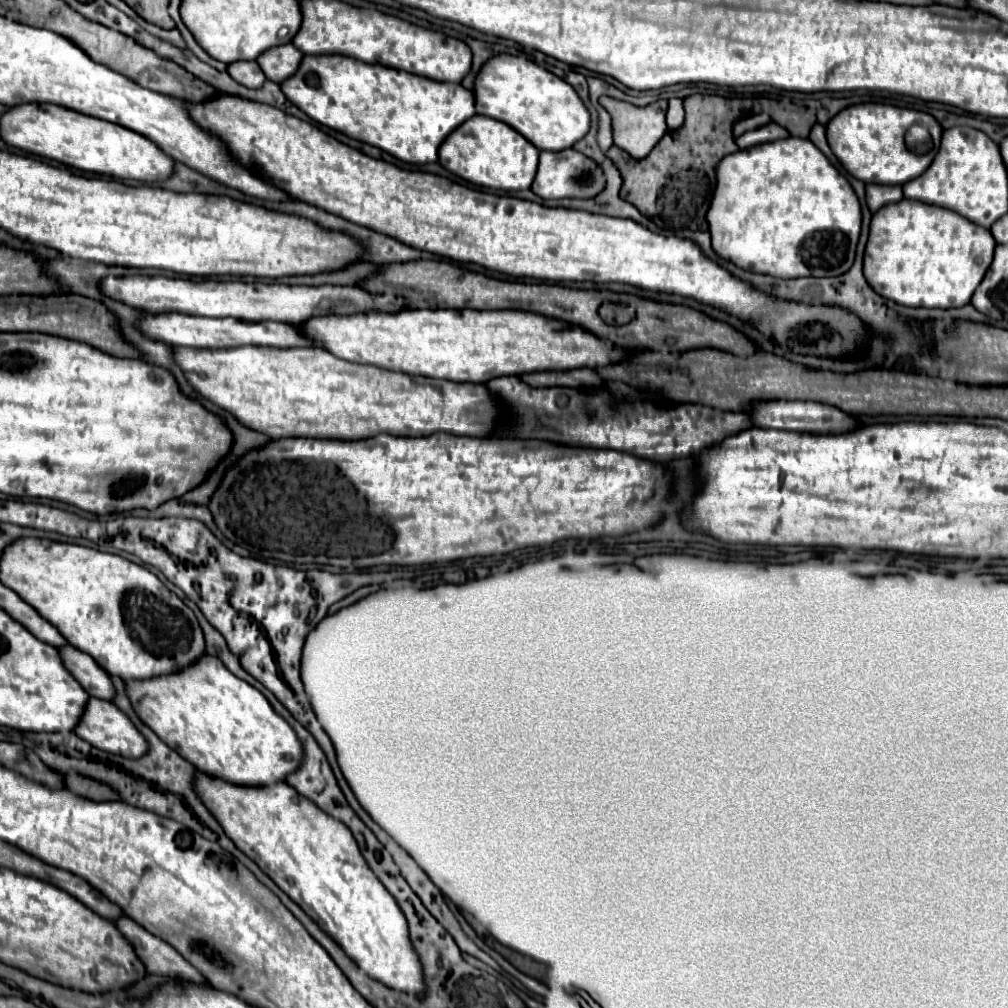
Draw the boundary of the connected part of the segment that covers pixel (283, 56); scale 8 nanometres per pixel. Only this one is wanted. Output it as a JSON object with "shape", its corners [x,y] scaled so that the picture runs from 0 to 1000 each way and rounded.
{"shape":[[[282,44],[282,46],[272,46],[270,50],[264,50],[262,54],[258,54],[258,58],[254,62],[258,63],[258,67],[266,79],[278,83],[296,69],[300,56],[302,54],[298,50],[294,50],[294,46]]]}

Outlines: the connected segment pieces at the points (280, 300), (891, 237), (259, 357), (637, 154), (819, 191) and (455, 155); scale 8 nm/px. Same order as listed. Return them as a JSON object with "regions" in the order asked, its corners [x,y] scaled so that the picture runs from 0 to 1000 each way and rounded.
{"regions":[[[[127,274],[127,276],[105,276],[101,280],[101,290],[113,298],[119,298],[137,308],[159,312],[159,310],[179,310],[190,313],[206,315],[234,315],[244,319],[284,319],[294,321],[308,317],[310,313],[347,313],[355,310],[385,310],[393,312],[401,308],[397,296],[385,296],[381,292],[367,292],[357,284],[286,284],[286,282],[262,282],[262,280],[216,280],[216,278],[173,278],[161,274]]],[[[895,196],[885,204],[875,204],[863,220],[863,234],[857,250],[857,276],[877,296],[895,304],[915,306],[952,306],[962,302],[968,284],[974,280],[986,252],[988,240],[982,228],[960,220],[956,214],[933,206],[915,202],[911,198]]],[[[238,343],[238,345],[222,345],[222,347],[206,347],[206,345],[173,345],[173,355],[187,373],[188,381],[194,385],[196,391],[210,397],[218,405],[230,409],[240,421],[244,421],[250,427],[256,427],[260,431],[266,431],[270,437],[276,435],[329,435],[329,437],[361,437],[375,431],[389,431],[389,433],[427,433],[431,429],[444,429],[452,433],[472,433],[482,435],[488,433],[492,421],[496,419],[496,403],[490,395],[488,387],[482,385],[482,381],[452,381],[452,379],[433,379],[431,375],[409,375],[407,371],[393,371],[387,367],[377,367],[373,363],[361,363],[361,361],[349,361],[333,355],[325,347],[319,345],[258,345],[258,343]]],[[[597,95],[595,103],[601,107],[601,111],[607,115],[607,133],[609,133],[609,143],[617,149],[621,149],[627,157],[639,157],[653,141],[655,137],[661,133],[663,125],[661,125],[661,107],[663,101],[661,99],[653,99],[647,101],[639,107],[605,97],[605,95]]],[[[780,137],[732,149],[714,159],[710,167],[710,188],[700,212],[708,250],[736,268],[768,276],[796,276],[837,272],[847,260],[853,234],[853,200],[821,157],[798,137]]],[[[472,113],[464,117],[464,121],[456,123],[438,141],[435,149],[435,161],[438,167],[456,175],[462,181],[480,187],[512,190],[512,188],[526,187],[534,165],[534,149],[518,133],[508,129],[504,123]]]]}

